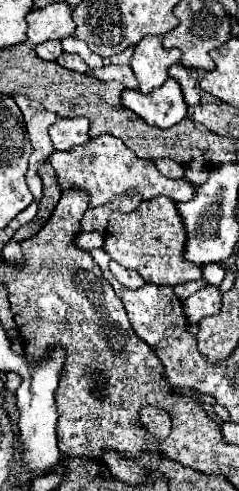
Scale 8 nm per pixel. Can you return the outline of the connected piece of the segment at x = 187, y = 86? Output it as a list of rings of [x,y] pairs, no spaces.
[[[172,65],[170,71],[168,71],[168,75],[180,83],[184,99],[186,99],[188,105],[196,105],[200,101],[200,93],[198,93],[198,85],[196,85],[198,83],[196,71],[186,69],[182,65]]]

